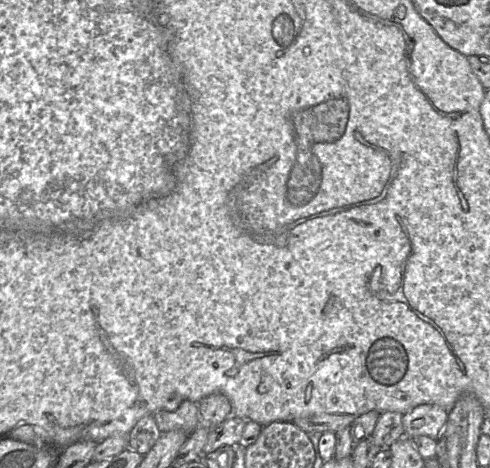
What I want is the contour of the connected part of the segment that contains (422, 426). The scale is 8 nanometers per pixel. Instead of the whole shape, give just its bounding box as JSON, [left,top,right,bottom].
[403,404,448,440]

